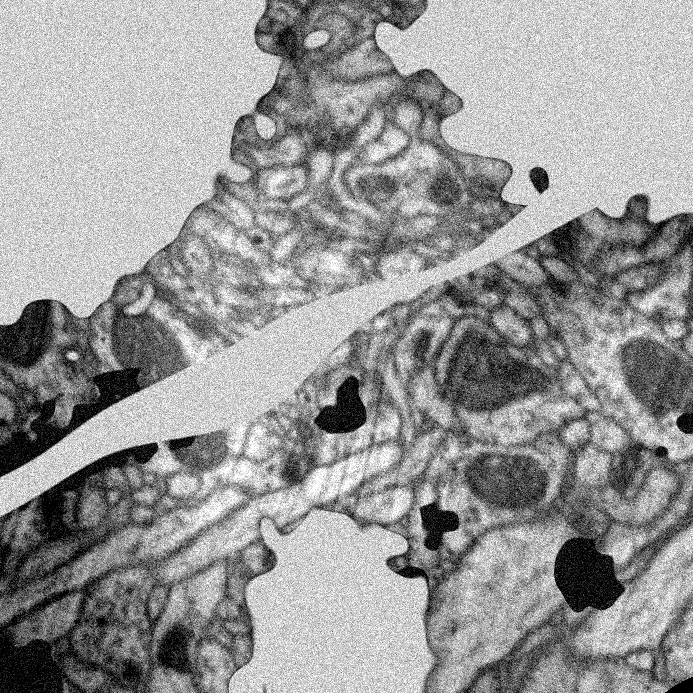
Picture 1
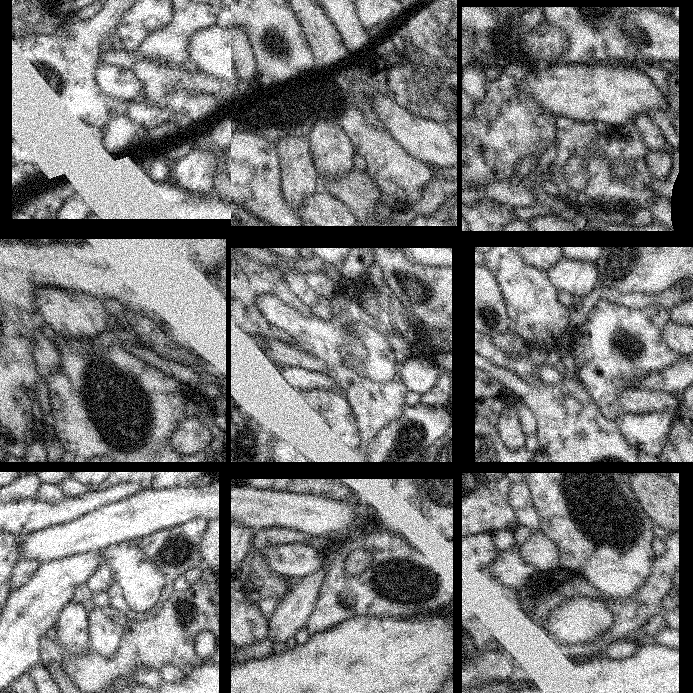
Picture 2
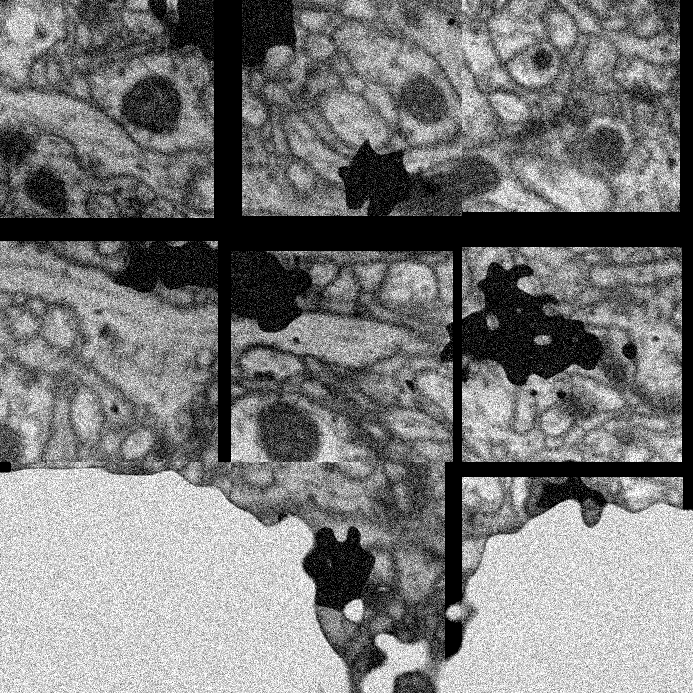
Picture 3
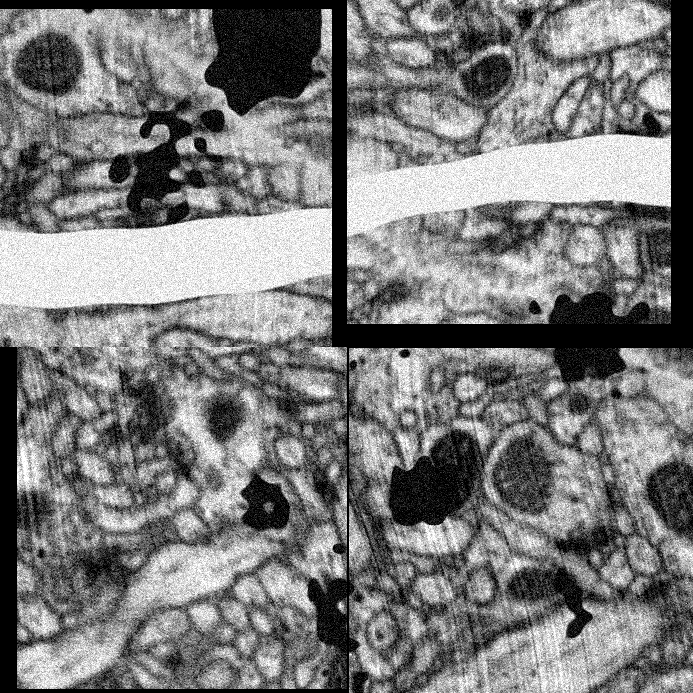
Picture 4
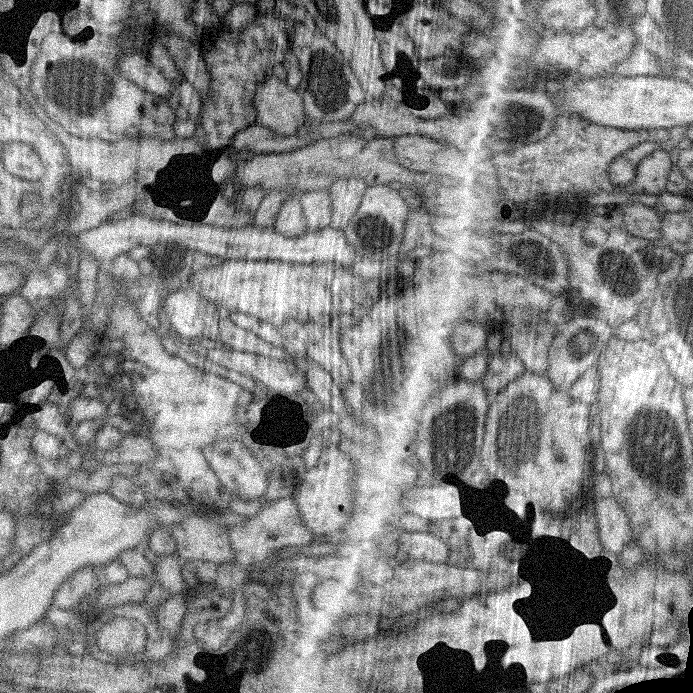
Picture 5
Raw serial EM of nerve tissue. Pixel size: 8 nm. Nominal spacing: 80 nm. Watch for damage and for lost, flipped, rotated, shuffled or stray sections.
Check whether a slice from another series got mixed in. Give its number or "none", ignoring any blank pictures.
none

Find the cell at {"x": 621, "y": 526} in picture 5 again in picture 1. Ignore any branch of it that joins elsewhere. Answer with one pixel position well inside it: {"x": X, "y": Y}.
{"x": 608, "y": 435}

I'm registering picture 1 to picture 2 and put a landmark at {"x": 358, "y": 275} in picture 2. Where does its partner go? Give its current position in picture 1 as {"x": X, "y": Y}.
{"x": 310, "y": 201}

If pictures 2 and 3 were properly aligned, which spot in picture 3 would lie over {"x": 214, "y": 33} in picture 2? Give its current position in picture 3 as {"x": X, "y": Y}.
{"x": 339, "y": 92}

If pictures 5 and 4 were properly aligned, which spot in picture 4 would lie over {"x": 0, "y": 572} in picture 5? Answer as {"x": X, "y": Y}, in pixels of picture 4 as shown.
{"x": 66, "y": 622}

